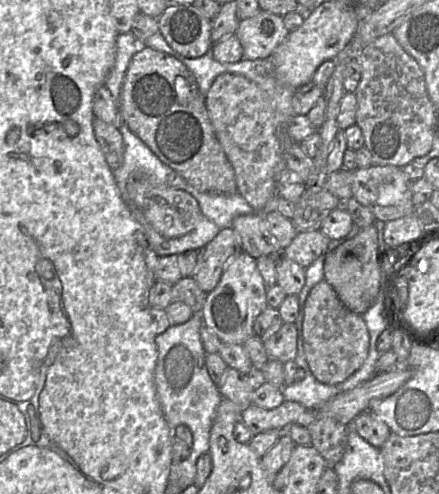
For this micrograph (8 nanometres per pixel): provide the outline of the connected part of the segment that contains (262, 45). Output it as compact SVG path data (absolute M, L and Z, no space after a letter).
M260 11L251 18L240 20L233 35L243 48L243 59L258 60L270 58L288 34L281 16Z

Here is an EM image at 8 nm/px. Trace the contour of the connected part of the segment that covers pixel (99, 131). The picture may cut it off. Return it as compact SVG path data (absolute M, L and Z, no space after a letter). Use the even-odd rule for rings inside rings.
M95 117L93 130L96 141L112 170L118 168L124 159L124 142L121 133L113 125Z

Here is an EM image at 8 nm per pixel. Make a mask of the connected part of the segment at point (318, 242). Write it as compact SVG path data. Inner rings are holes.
M320 230L300 231L282 250L282 256L306 268L327 253L329 241L330 239Z

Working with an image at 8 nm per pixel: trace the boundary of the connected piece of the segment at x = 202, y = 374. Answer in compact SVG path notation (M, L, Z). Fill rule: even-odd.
M201 314L193 316L183 324L169 326L155 337L158 358L154 370L154 383L164 418L171 428L186 425L193 437L191 455L196 460L209 452L210 431L222 396L210 378L206 365L200 329L203 325Z

